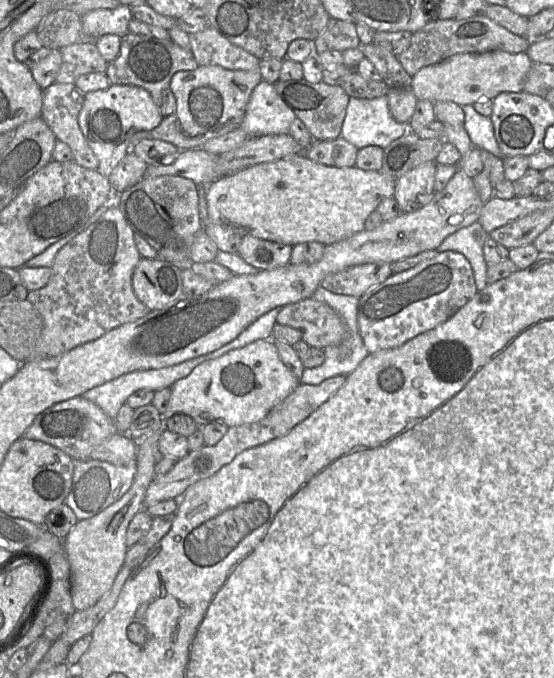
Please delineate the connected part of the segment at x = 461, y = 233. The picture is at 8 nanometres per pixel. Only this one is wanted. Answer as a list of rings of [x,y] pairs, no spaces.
[[[479,221],[463,227],[446,237],[436,248],[439,252],[454,251],[464,255],[471,264],[476,287],[482,290],[487,282],[487,267],[483,255],[483,245],[489,236]]]

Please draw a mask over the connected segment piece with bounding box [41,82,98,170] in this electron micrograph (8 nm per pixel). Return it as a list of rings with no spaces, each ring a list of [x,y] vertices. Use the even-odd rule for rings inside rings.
[[[53,83],[42,91],[41,117],[55,134],[56,139],[69,145],[73,161],[97,170],[98,159],[88,145],[78,122],[84,104],[84,94],[74,84]]]

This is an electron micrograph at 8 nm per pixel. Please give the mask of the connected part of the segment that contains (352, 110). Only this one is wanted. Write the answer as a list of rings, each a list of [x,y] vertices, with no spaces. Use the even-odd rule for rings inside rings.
[[[387,95],[373,99],[349,97],[340,136],[358,149],[370,145],[383,149],[408,131],[408,123],[397,122],[390,114]]]

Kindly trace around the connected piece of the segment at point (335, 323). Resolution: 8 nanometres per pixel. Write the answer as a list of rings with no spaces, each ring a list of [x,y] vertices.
[[[304,299],[288,304],[278,312],[276,323],[298,329],[310,347],[338,346],[346,337],[346,323],[328,304]]]

